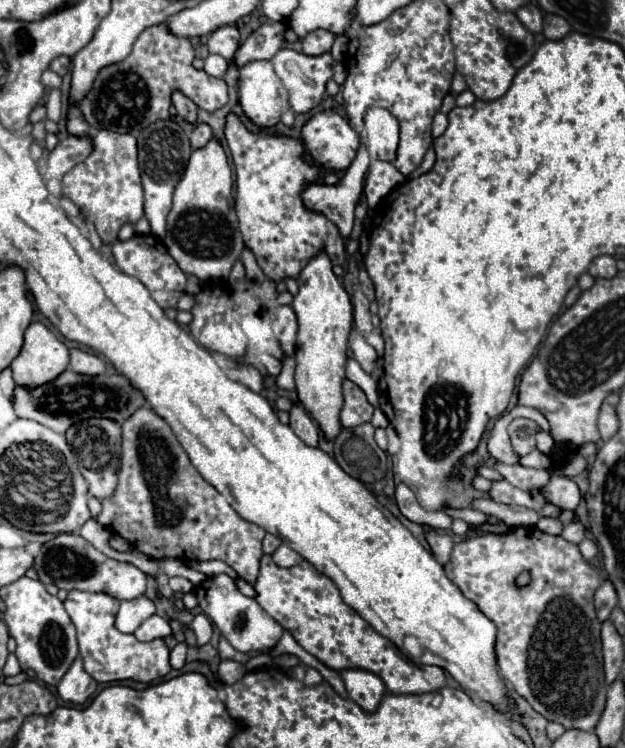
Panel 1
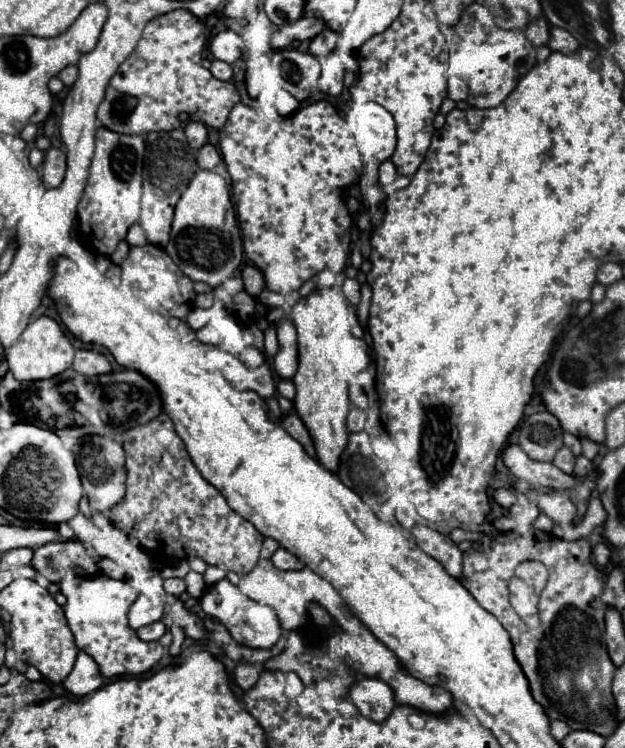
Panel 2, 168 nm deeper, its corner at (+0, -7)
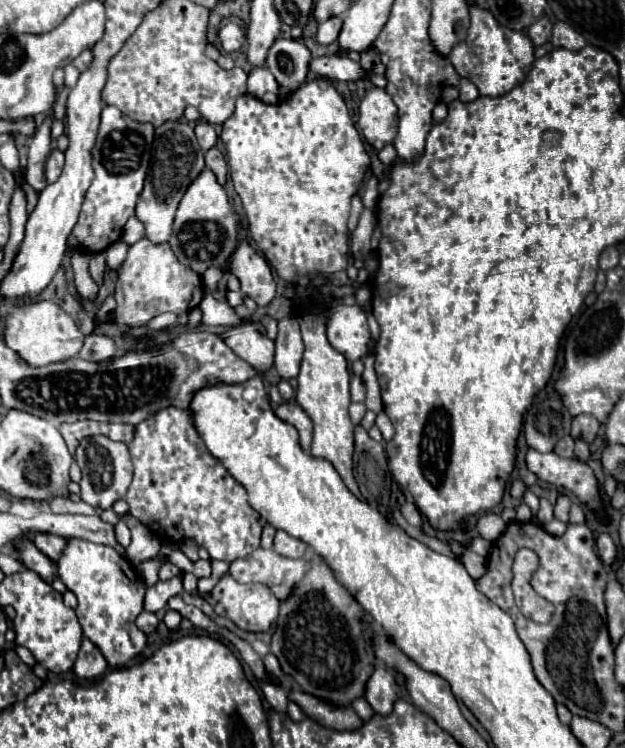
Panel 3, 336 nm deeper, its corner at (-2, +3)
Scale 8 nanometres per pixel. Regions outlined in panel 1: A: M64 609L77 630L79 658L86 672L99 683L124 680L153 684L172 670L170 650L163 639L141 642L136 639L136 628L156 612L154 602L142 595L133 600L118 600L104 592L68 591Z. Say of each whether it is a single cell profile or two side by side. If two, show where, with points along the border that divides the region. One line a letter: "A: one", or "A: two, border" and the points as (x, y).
A: two, border (121, 601), (114, 618), (114, 625), (125, 633), (132, 633)

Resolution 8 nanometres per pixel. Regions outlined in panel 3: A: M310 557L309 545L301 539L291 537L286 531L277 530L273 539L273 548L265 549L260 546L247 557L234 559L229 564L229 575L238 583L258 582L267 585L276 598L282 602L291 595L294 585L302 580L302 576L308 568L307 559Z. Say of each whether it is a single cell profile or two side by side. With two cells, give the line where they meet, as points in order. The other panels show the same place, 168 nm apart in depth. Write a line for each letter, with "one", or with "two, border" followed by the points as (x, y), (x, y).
A: two, border (272, 549), (284, 556), (292, 558), (304, 557), (306, 559)

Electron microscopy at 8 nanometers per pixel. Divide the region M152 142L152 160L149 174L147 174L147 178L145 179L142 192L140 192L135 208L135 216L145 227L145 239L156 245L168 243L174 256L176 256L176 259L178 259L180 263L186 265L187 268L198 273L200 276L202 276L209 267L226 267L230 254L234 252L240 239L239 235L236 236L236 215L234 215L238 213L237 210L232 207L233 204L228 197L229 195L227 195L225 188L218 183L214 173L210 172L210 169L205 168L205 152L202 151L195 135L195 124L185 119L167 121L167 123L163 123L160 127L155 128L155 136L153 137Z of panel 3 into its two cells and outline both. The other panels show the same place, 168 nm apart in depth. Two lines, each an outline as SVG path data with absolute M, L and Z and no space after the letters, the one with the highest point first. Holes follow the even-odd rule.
M185 119L170 120L155 128L152 139L152 160L149 174L136 203L135 216L145 227L145 239L156 245L167 243L180 200L205 168L205 152L195 135L195 124Z
M204 168L193 184L186 189L176 210L173 231L167 243L176 259L200 276L209 267L226 267L230 254L238 246L240 237L236 236L236 215L234 215L238 213L232 207L228 196L214 173Z

